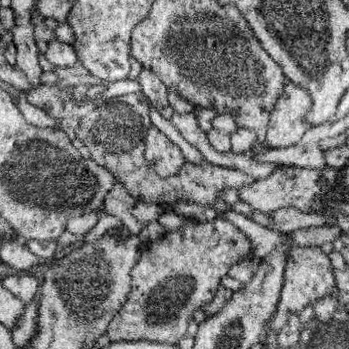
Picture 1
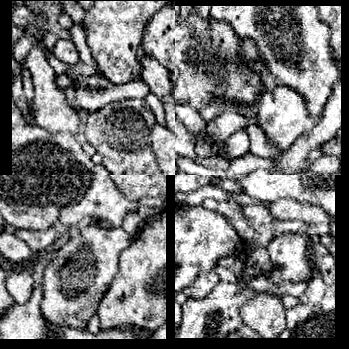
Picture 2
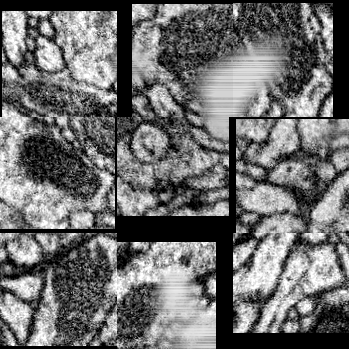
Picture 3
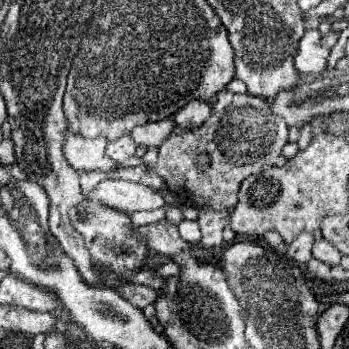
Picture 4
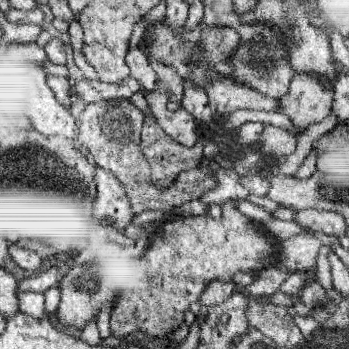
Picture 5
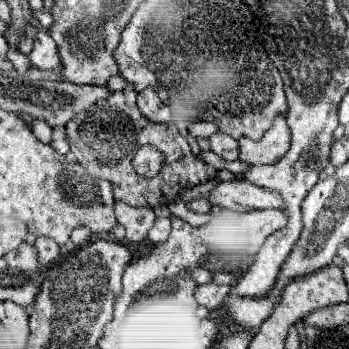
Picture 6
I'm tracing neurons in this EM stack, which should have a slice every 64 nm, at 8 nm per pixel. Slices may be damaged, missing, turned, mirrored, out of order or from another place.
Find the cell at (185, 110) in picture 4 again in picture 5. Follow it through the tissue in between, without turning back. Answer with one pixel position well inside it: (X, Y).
(141, 71)

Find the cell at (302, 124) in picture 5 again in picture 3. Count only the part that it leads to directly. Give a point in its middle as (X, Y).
(283, 140)

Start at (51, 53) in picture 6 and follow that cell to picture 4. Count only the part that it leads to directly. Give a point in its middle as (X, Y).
(311, 58)

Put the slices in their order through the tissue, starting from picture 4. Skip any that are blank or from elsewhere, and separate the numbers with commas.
4, 6, 3, 1, 2, 5

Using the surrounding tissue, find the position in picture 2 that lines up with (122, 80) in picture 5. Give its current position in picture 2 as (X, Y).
(133, 81)

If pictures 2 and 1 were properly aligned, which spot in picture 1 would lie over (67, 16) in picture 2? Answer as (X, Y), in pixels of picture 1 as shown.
(61, 19)

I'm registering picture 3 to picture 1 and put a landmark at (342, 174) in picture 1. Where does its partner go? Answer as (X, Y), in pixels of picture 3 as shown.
(347, 180)

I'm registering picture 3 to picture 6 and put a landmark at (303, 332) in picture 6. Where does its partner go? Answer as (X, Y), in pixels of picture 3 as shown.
(304, 315)

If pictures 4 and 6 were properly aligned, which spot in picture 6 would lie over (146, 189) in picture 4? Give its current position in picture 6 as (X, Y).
(202, 189)

